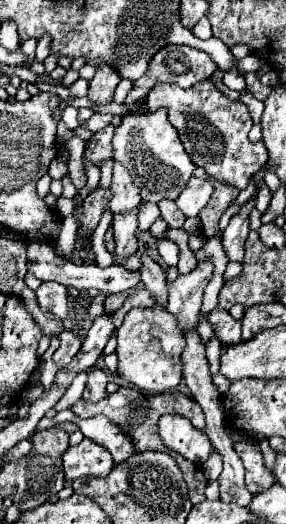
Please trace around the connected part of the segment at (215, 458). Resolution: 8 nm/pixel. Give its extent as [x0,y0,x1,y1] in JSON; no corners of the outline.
[203,449,221,479]

